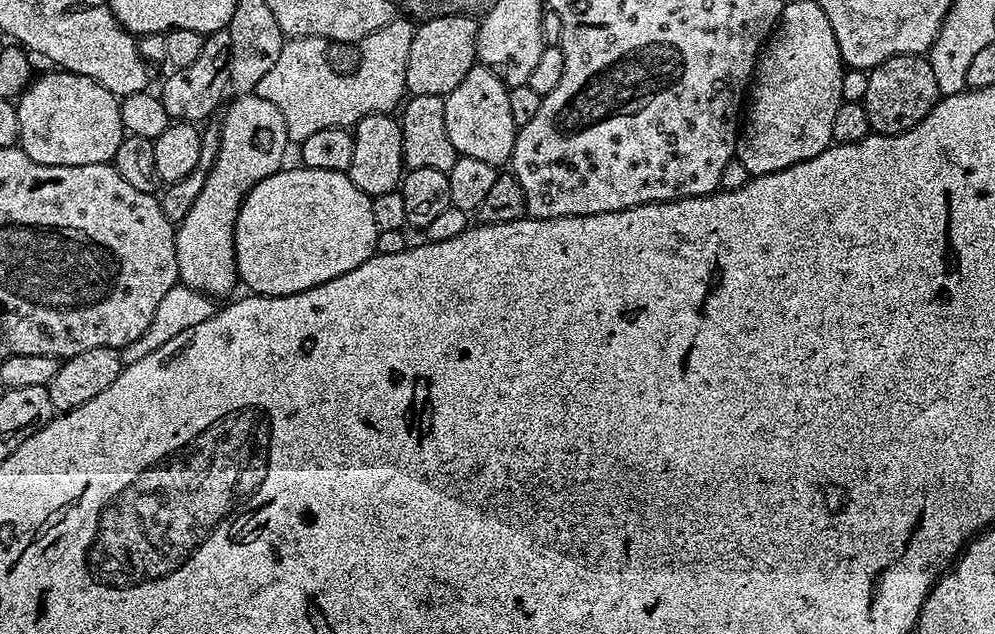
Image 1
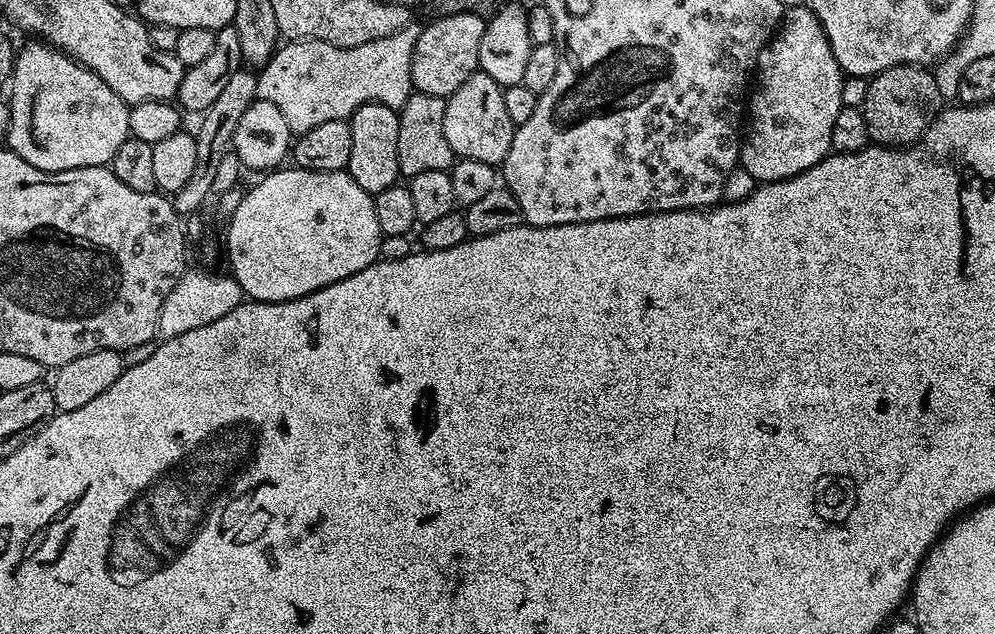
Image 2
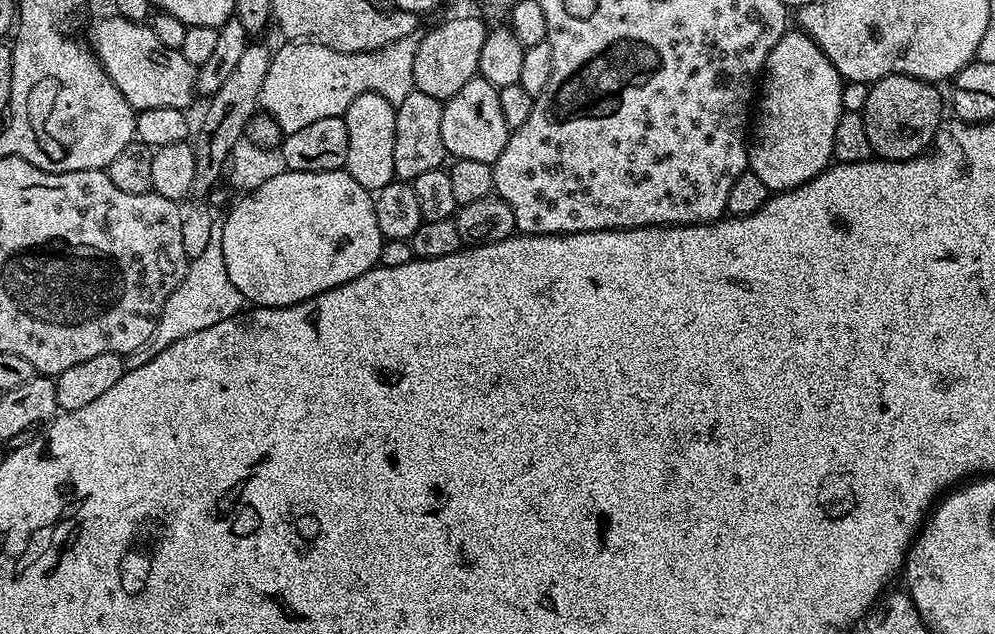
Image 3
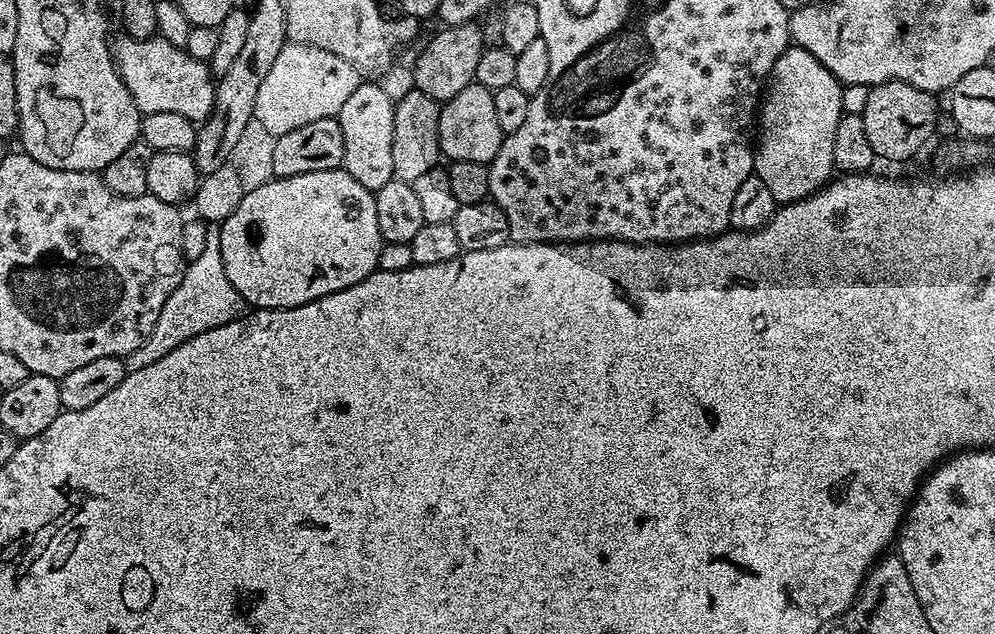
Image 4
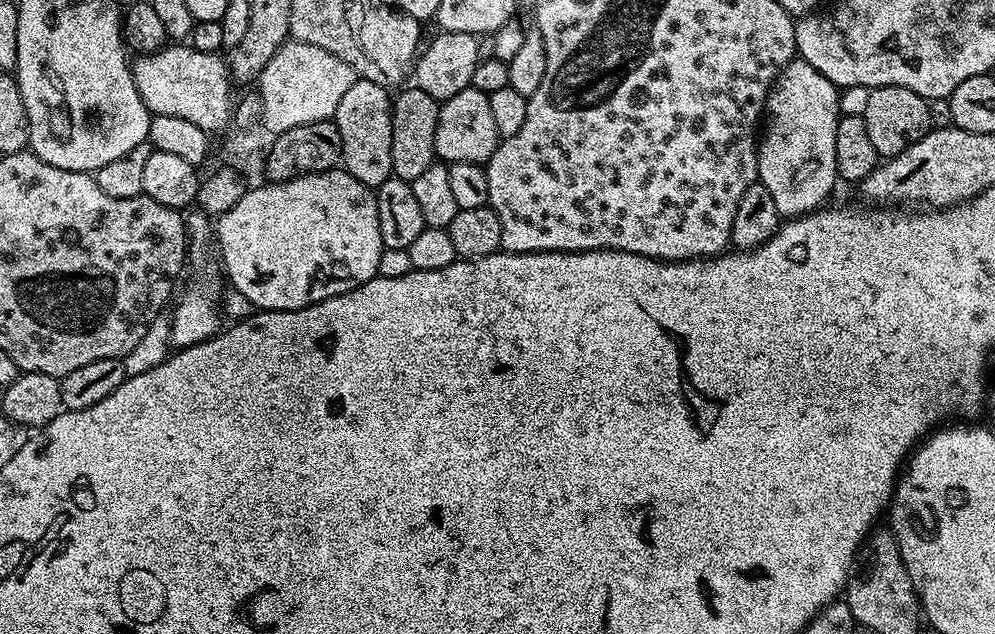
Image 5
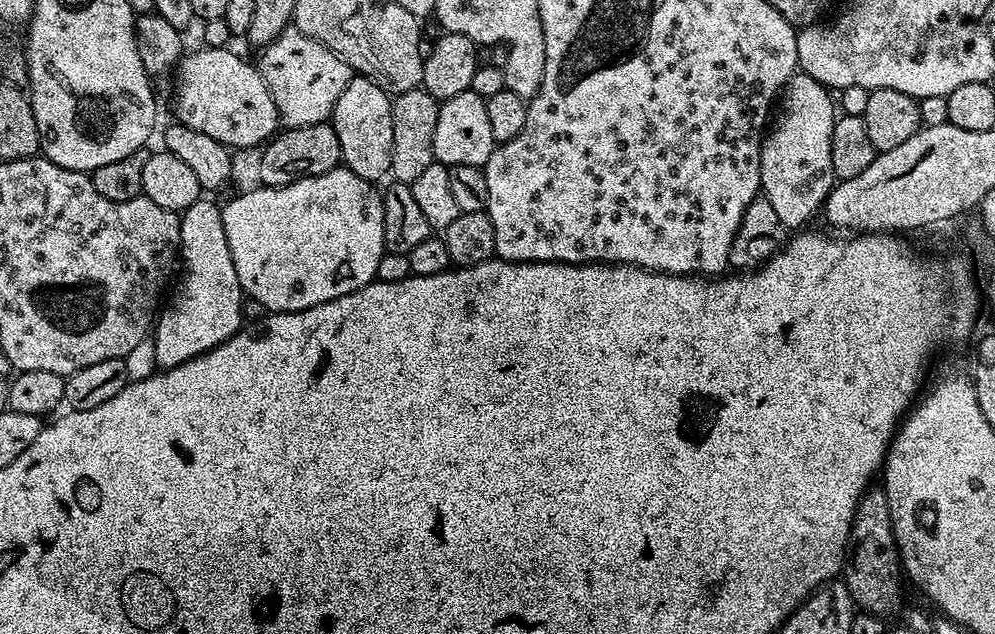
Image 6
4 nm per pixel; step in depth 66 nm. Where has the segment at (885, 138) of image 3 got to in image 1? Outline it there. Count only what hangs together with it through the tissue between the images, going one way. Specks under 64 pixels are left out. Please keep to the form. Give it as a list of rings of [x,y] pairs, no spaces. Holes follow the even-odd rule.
[[[923,55],[895,56],[868,72],[862,103],[873,133],[896,136],[899,132],[909,132],[915,124],[922,122],[940,97],[932,63],[927,58]]]

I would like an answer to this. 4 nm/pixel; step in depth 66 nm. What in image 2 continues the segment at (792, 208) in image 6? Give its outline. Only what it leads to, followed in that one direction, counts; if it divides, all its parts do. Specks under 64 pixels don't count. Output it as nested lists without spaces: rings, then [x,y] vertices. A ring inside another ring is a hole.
[[[804,6],[804,8],[789,7],[787,11],[785,11],[784,19],[780,21],[778,31],[773,35],[768,47],[760,51],[760,57],[758,58],[756,67],[754,80],[755,83],[758,82],[760,85],[757,86],[756,93],[754,93],[754,88],[750,96],[750,107],[746,112],[746,131],[743,133],[740,146],[739,167],[746,169],[750,174],[754,174],[754,178],[760,184],[769,184],[770,182],[785,180],[794,174],[802,174],[802,170],[810,170],[820,160],[823,160],[825,156],[832,152],[830,134],[834,130],[834,118],[838,118],[840,109],[844,107],[844,103],[842,102],[842,86],[844,85],[845,73],[840,71],[838,62],[830,50],[830,42],[826,38],[822,22],[818,22],[818,18],[812,13],[811,7],[808,6]]]

